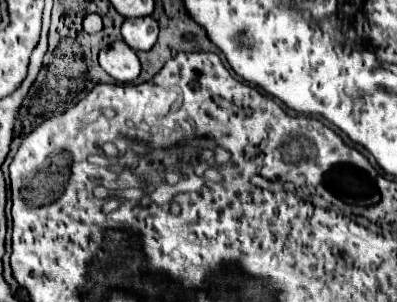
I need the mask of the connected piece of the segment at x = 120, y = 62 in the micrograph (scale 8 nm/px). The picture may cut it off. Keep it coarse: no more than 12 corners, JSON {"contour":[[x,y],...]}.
{"contour":[[124,41],[102,49],[100,67],[120,83],[140,75],[140,61]]}

